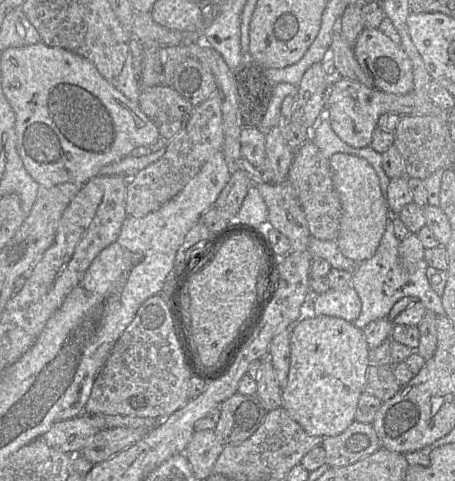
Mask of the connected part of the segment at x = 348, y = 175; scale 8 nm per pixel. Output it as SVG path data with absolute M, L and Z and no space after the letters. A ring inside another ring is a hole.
M335 153L329 159L331 179L341 203L339 231L335 239L340 252L357 263L371 258L390 219L386 197L370 163L356 155Z

